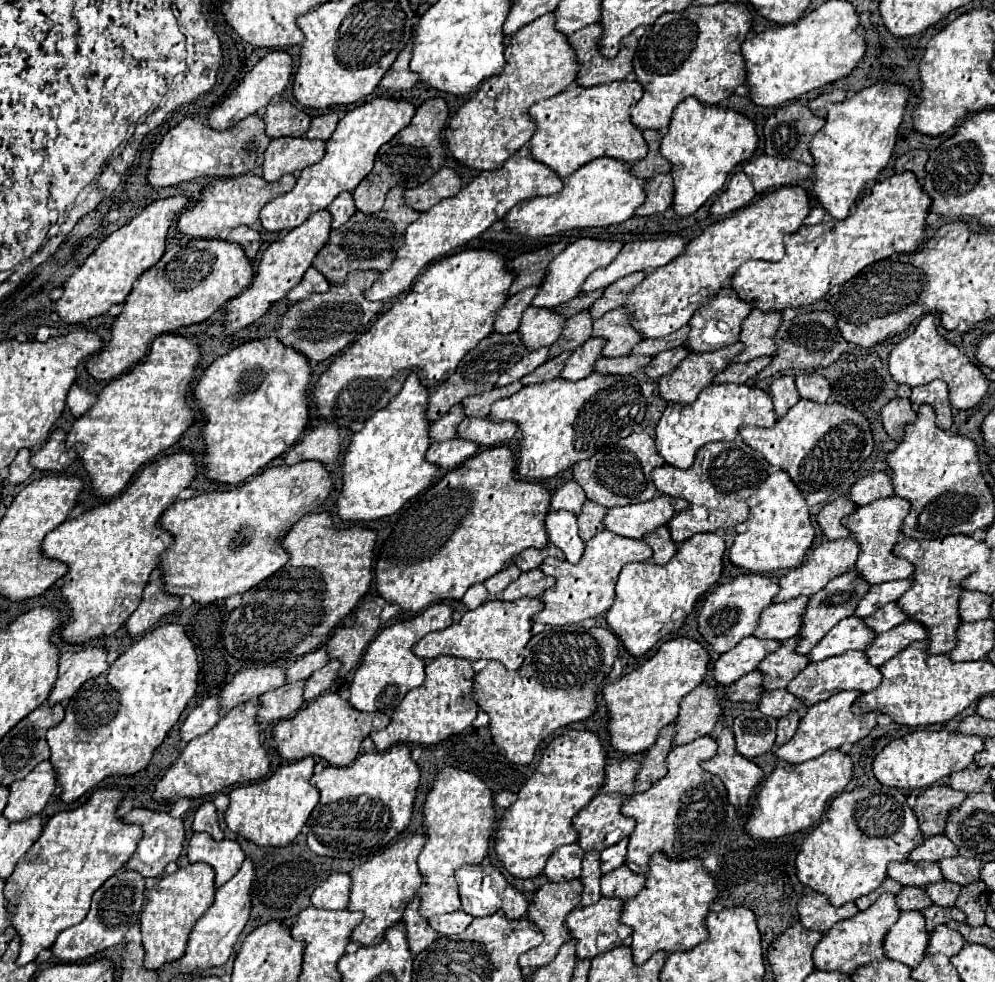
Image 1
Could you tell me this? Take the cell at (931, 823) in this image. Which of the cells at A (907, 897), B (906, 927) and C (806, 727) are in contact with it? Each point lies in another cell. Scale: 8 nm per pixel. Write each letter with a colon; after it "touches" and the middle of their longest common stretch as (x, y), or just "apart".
A: apart
B: apart
C: apart

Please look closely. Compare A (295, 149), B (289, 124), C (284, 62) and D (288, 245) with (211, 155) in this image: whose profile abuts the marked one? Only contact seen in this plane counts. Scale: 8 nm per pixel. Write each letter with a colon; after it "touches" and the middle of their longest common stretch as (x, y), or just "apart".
A: touches (265, 151)
B: touches (265, 129)
C: touches (232, 126)
D: apart

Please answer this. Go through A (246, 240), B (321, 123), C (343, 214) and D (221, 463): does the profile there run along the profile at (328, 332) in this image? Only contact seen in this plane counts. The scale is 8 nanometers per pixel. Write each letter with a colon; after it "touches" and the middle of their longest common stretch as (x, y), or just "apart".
A: apart
B: apart
C: apart
D: touches (294, 348)

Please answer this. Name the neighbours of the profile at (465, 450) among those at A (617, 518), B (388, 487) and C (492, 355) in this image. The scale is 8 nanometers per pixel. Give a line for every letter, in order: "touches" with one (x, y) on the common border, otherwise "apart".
A: apart
B: touches (428, 460)
C: apart

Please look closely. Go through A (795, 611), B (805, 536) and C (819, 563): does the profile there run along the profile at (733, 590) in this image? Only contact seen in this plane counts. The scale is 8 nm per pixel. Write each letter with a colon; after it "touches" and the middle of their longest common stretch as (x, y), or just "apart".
A: touches (760, 616)
B: touches (756, 572)
C: touches (777, 593)

